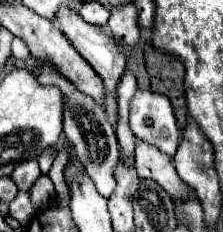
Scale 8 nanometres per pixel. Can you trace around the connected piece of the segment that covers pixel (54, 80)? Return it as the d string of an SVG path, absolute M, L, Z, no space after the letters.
M40 62L40 66L36 68L36 76L40 84L50 84L60 88L60 92L64 94L64 134L68 138L68 142L74 146L74 154L78 156L78 160L82 162L86 174L92 178L92 182L96 184L96 190L108 198L114 188L114 166L118 160L118 140L116 134L112 130L112 126L106 120L104 108L98 102L92 102L92 98L88 98L88 94L80 94L80 90L76 90L76 86L72 86L72 82L68 82L68 78L64 78L56 68L52 68L52 64L48 62Z

